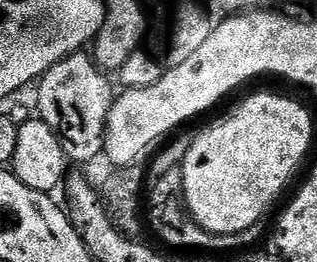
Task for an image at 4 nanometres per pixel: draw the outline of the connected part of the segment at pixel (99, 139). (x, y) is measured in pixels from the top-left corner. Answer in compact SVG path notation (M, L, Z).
M80 52L60 62L54 70L44 74L38 83L39 114L63 143L63 151L72 163L91 162L104 153L107 145L107 117L116 91L111 91L112 80L98 66L94 57Z

